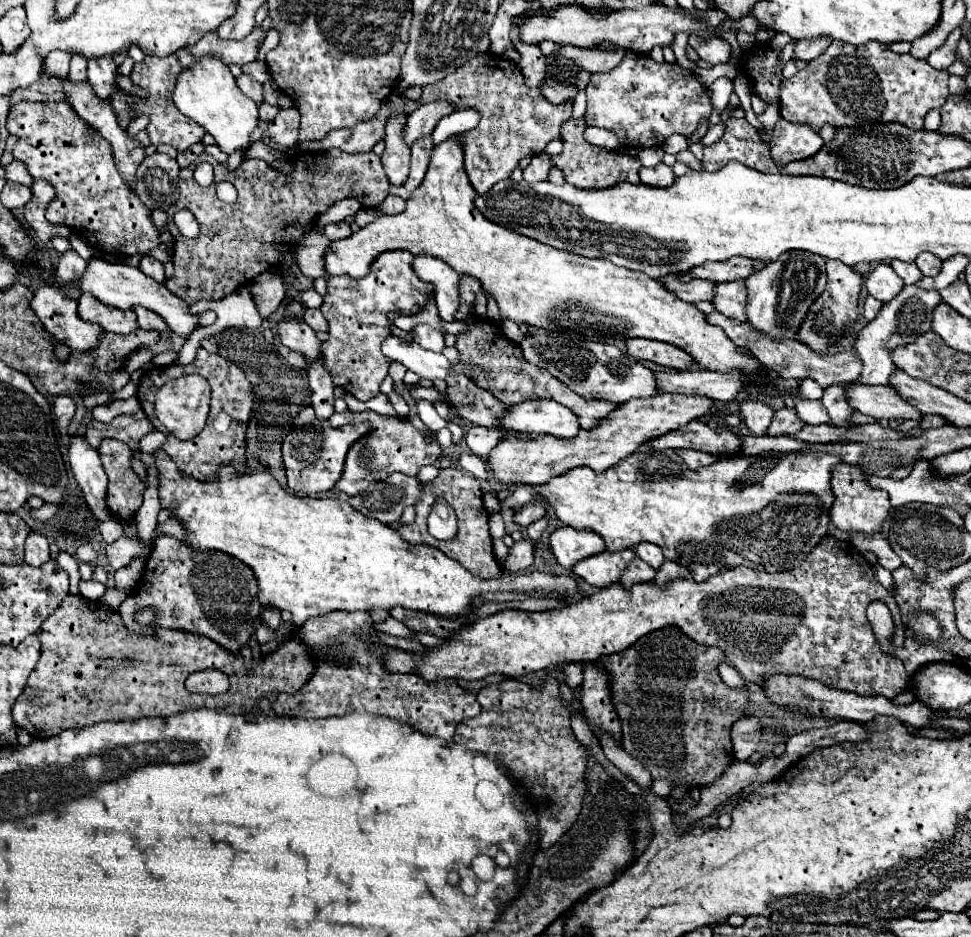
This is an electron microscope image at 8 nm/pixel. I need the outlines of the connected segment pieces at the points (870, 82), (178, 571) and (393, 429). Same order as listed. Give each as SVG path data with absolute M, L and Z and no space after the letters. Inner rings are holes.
M833 41L825 53L821 53L819 57L815 57L813 61L807 61L805 69L797 71L791 79L783 79L781 81L781 97L779 97L779 105L781 105L781 117L793 121L793 123L809 123L813 125L817 131L821 129L823 123L831 123L833 127L857 127L857 125L865 125L865 123L871 123L871 119L877 119L877 121L899 121L903 125L909 125L913 129L921 129L923 127L923 119L927 115L929 109L939 109L943 105L949 96L949 89L947 89L947 79L949 79L949 73L947 71L939 71L935 67L931 67L925 59L917 59L913 57L911 53L893 53L887 45L879 43L879 41L869 41L865 45L849 45L849 43L843 43L843 41Z
M163 533L155 539L147 563L149 567L145 565L139 591L133 591L117 609L131 633L141 633L139 625L133 621L133 613L151 605L157 609L157 623L161 627L205 635L231 655L239 655L241 647L249 645L263 609L257 597L257 579L249 565L223 551L201 553Z
M363 411L363 413L355 413L355 421L371 423L371 431L359 441L355 441L347 453L343 477L335 485L339 491L347 495L361 493L365 485L383 481L393 471L401 471L405 475L417 475L423 465L433 465L441 455L441 445L437 443L437 439L431 435L431 443L427 443L425 439L427 433L413 427L409 419L385 417L375 411Z

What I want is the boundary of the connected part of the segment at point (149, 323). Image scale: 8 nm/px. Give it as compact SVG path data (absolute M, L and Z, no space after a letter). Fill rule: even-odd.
M135 309L135 313L137 313L137 323L139 323L141 329L153 329L153 331L157 331L161 335L169 333L169 327L165 325L161 315L157 315L157 313L149 311L149 309Z

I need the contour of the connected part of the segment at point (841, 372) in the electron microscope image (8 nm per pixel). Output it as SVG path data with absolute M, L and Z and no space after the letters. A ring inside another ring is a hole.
M719 311L709 315L709 323L723 327L723 331L729 335L729 339L733 343L749 349L765 367L777 371L783 379L801 381L805 377L811 377L821 387L829 387L833 383L853 383L861 373L861 361L859 361L857 353L853 353L853 351L843 351L843 353L835 353L835 355L819 355L819 353L813 353L807 345L803 345L799 341L771 339L771 335L767 335L767 333L757 333L757 329L753 329L753 325L723 317L723 313L719 313Z

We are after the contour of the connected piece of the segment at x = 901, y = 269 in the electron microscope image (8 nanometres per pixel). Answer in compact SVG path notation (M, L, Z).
M893 259L893 261L891 261L891 267L893 267L893 271L899 273L899 277L901 277L907 285L915 285L919 279L923 279L923 273L919 273L919 269L915 267L915 263L903 263L903 261Z

